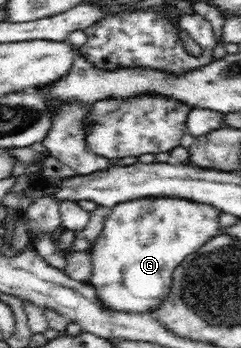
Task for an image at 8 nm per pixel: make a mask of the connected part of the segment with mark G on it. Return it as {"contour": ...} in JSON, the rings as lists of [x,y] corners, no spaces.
{"contour":[[[159,196],[159,197],[144,197],[134,200],[129,200],[111,208],[110,214],[104,220],[104,226],[100,235],[96,238],[91,250],[91,256],[93,259],[93,275],[91,286],[95,292],[98,292],[98,299],[104,302],[104,305],[118,311],[130,311],[130,312],[143,312],[148,313],[152,308],[157,307],[162,299],[167,295],[173,283],[172,275],[174,269],[180,265],[191,253],[196,253],[204,244],[212,240],[215,236],[218,236],[222,230],[220,228],[220,216],[222,216],[222,210],[214,207],[212,204],[206,204],[190,199],[185,199],[176,196]]]}

